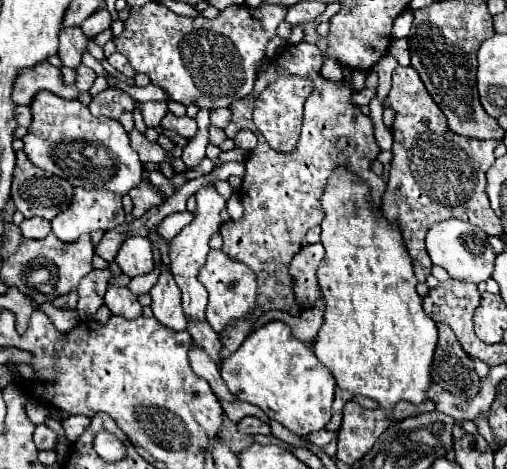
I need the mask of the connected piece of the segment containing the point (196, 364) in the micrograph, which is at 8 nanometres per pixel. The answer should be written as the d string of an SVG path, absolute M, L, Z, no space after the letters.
M194 341L190 347L190 365L192 365L194 373L198 373L198 377L202 377L210 383L216 397L220 397L224 401L234 401L234 395L228 391L228 387L224 385L224 381L220 377L218 365L214 365L214 361L210 361L210 357L206 357L206 351L198 349L198 345L194 345Z

